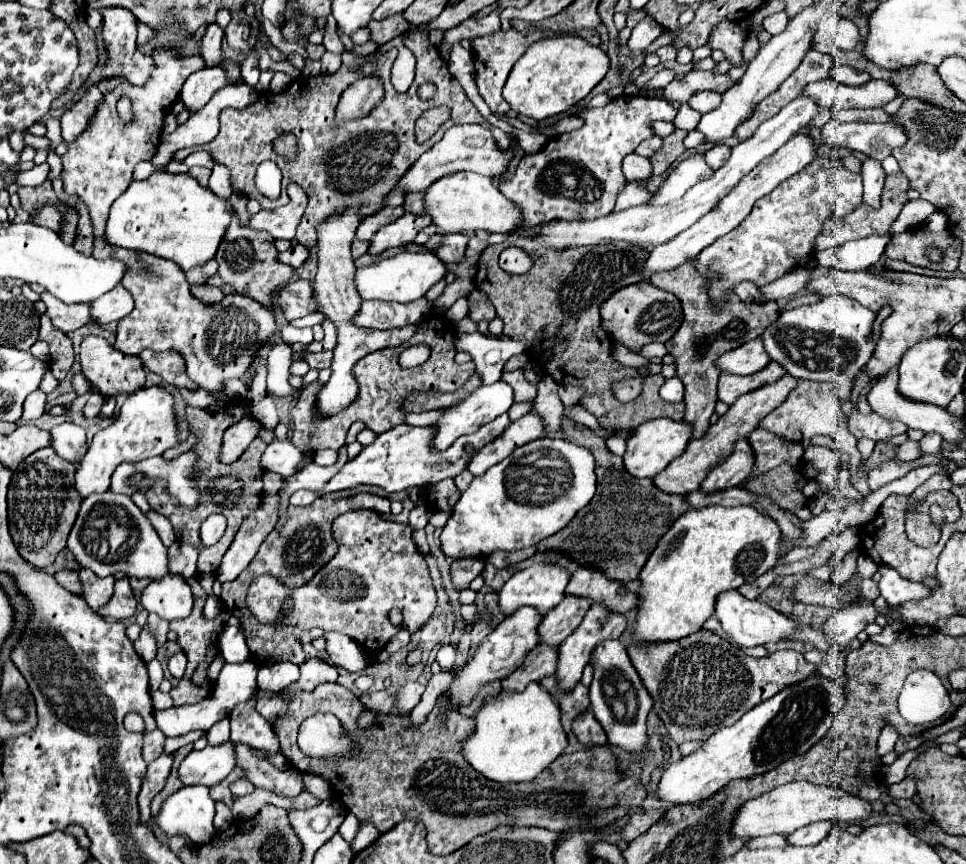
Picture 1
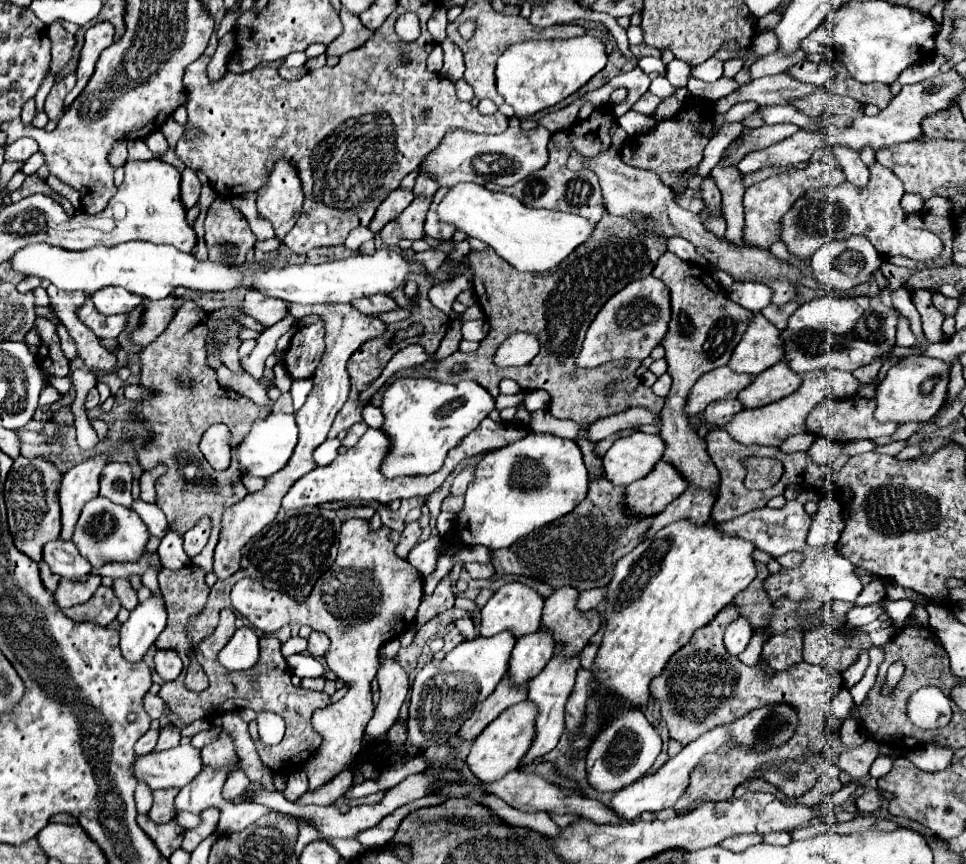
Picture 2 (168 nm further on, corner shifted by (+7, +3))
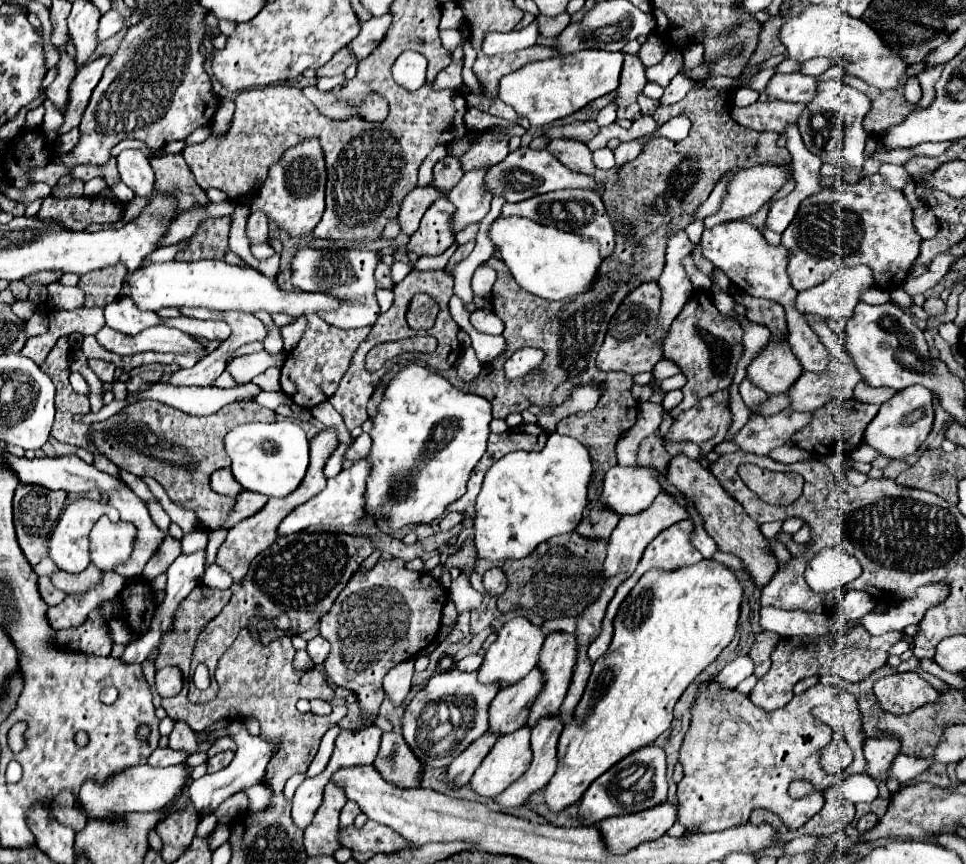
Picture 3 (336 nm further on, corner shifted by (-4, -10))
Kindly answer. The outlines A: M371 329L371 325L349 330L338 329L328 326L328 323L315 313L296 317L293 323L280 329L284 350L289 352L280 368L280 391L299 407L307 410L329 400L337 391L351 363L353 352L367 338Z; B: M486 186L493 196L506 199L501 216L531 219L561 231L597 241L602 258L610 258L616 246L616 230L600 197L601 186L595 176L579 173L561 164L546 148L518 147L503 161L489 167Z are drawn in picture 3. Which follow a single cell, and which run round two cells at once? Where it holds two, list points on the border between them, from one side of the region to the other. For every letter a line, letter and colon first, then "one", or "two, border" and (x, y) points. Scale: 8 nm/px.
A: two, border (306, 316), (304, 329), (289, 352)
B: two, border (598, 192), (583, 188), (566, 188), (550, 190), (517, 202), (506, 202)

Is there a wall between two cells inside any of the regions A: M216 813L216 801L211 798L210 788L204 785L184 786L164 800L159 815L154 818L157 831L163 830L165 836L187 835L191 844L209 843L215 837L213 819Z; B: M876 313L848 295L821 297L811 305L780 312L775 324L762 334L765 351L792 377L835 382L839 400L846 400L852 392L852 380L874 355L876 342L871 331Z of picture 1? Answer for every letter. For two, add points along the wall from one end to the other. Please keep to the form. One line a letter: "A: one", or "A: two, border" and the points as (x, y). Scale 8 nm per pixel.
A: one
B: one

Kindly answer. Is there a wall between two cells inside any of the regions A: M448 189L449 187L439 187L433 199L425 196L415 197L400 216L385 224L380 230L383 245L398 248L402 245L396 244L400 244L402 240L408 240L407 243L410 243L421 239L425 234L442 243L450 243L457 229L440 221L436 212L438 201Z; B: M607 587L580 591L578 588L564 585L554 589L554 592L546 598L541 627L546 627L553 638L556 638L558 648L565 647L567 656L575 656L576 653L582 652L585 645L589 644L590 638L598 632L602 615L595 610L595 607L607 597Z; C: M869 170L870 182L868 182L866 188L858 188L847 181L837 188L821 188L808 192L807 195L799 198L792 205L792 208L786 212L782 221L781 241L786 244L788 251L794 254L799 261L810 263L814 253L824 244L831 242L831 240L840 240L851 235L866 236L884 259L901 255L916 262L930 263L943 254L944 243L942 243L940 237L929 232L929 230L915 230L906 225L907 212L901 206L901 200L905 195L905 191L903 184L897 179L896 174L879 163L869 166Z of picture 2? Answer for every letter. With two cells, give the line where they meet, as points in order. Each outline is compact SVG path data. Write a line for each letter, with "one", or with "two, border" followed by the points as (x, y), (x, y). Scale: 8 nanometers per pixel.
A: two, border (433, 199), (425, 215), (423, 227), (425, 233)
B: two, border (581, 591), (577, 596), (575, 605), (583, 611), (590, 608), (594, 609)
C: one

